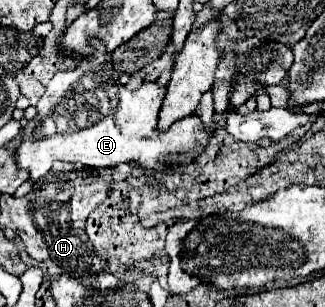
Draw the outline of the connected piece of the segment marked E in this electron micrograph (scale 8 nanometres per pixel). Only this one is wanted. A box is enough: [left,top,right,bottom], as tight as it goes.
[17,37,235,181]

